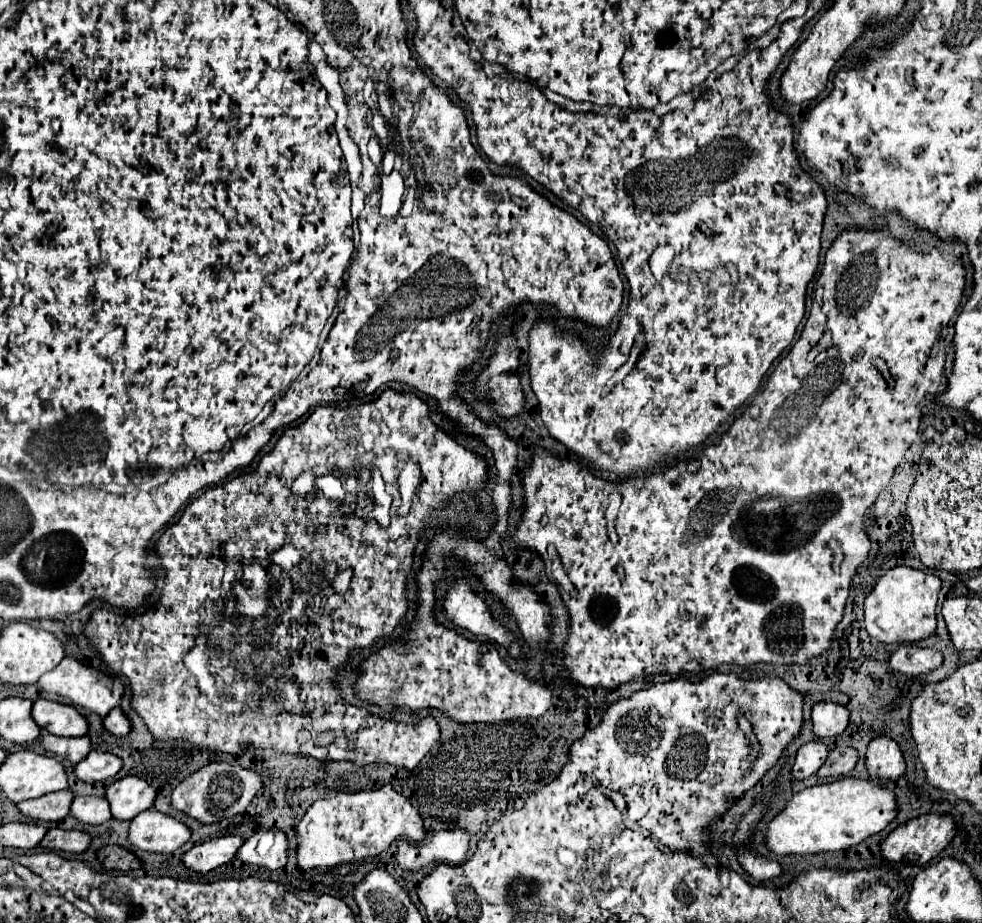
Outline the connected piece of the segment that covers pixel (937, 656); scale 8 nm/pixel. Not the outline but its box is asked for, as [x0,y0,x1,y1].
[890,645,944,677]

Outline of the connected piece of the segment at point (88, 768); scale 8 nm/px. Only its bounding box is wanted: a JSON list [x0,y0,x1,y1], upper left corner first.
[74,751,122,781]

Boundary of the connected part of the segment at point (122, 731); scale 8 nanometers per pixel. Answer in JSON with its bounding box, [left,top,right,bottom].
[104,707,132,735]

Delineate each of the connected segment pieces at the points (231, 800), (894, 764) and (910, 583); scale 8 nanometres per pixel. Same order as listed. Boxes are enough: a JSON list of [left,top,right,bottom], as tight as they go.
[[172,761,262,825],[866,735,906,779],[864,565,940,643]]

